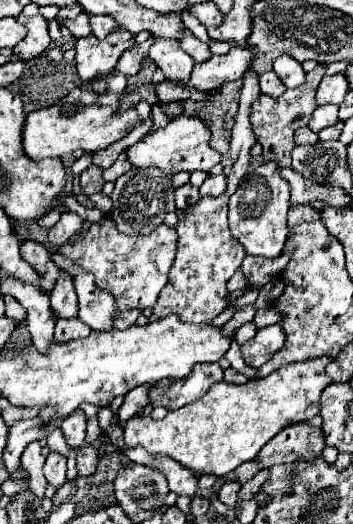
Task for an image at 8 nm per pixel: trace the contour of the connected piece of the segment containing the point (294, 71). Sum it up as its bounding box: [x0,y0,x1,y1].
[274,55,304,89]

